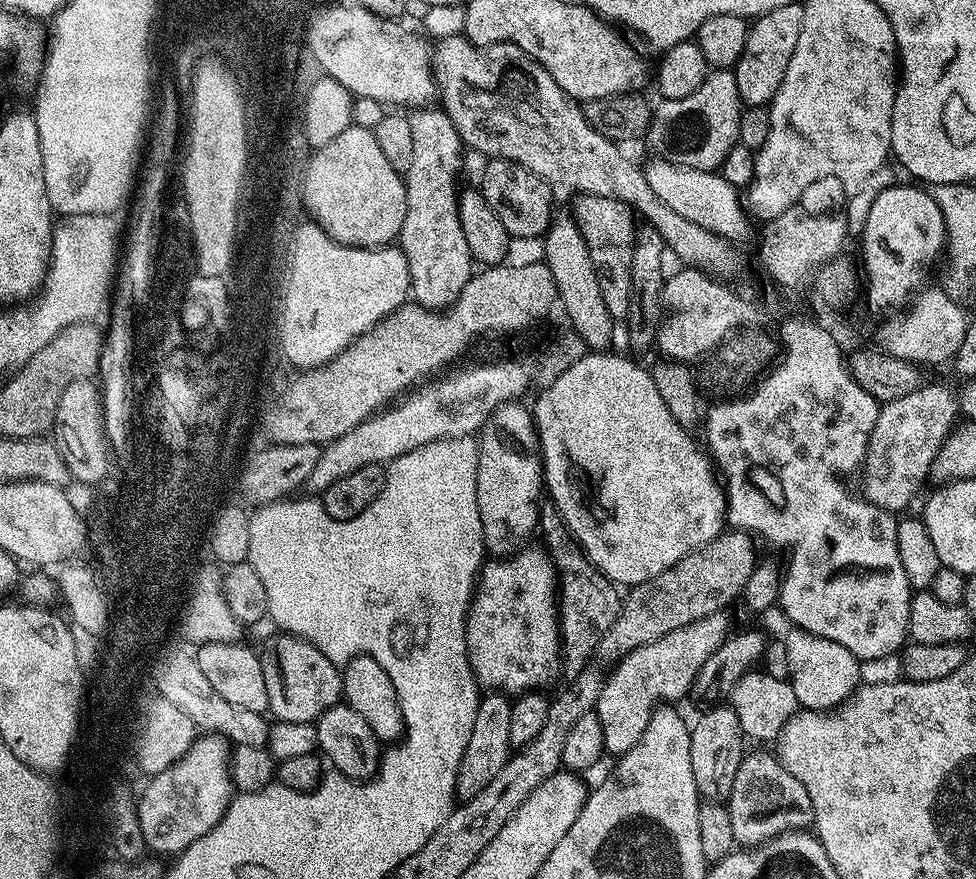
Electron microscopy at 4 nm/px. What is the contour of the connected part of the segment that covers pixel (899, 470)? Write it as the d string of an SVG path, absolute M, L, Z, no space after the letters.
M923 384L915 392L905 397L885 403L881 407L878 418L874 422L874 430L868 439L868 453L864 456L862 473L864 472L863 495L887 512L900 514L900 511L916 496L925 482L928 472L935 462L938 452L955 427L954 420L959 417L959 397L957 393L944 384Z

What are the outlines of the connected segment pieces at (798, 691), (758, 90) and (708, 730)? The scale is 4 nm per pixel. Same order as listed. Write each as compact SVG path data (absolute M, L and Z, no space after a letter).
M795 626L789 629L782 637L789 662L787 681L792 685L797 705L814 712L840 707L861 683L860 661L850 654L850 650L846 650L846 646L838 646L838 642L830 642L830 638L810 634Z
M794 2L790 6L770 10L751 21L746 46L734 69L738 82L738 94L745 105L771 105L778 86L782 86L786 66L790 66L790 57L794 55L794 46L798 46L798 34L802 30L803 17L803 3Z
M712 706L691 725L690 766L694 766L694 782L704 798L727 798L734 786L738 766L746 755L746 737L738 714L731 706Z

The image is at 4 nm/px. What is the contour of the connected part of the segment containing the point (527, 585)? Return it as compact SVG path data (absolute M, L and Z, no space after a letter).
M528 551L518 552L511 560L483 565L466 621L468 660L476 675L476 683L485 689L501 690L506 694L543 689L543 684L550 683L562 672L556 568L543 551Z

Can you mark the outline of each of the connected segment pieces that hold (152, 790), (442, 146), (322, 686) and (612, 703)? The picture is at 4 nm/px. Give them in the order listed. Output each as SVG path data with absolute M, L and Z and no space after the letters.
M215 734L201 735L178 762L174 762L166 770L147 781L148 785L139 793L139 804L134 815L138 822L138 829L145 838L147 847L153 852L172 852L179 854L189 848L194 841L202 838L220 821L228 804L234 795L232 783L232 766L230 763L230 744L222 736Z
M443 110L428 112L421 120L410 119L410 138L414 138L414 162L404 176L406 218L398 247L412 275L411 299L426 309L447 310L474 273L470 246L466 246L466 234L462 234L458 218L456 171L460 168L462 141Z
M280 630L264 644L264 649L259 649L258 655L262 662L262 678L266 678L266 696L268 698L268 712L277 721L313 723L319 720L326 710L335 704L341 703L344 694L344 677L341 669L320 648L315 648L308 640L303 640L303 635L293 634L288 630Z
M723 611L715 612L666 634L666 638L658 638L658 642L638 646L613 668L604 681L594 709L602 722L605 753L612 755L613 752L616 758L623 756L640 741L657 708L665 702L676 702L672 700L680 700L693 691L700 667L730 635L724 615Z

